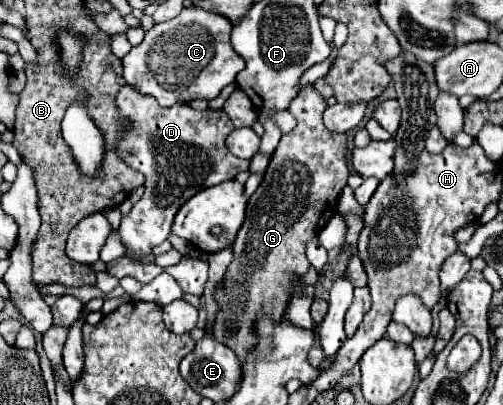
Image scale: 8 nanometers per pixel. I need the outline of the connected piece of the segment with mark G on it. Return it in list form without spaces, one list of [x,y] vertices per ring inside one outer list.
[[[306,84],[300,92],[300,96],[292,102],[290,112],[296,116],[298,126],[284,134],[278,148],[274,150],[268,170],[264,174],[264,180],[260,188],[250,196],[250,204],[246,210],[246,224],[242,224],[236,240],[234,240],[234,258],[230,266],[226,268],[222,284],[214,292],[214,300],[220,306],[220,312],[216,314],[212,322],[212,336],[236,352],[240,364],[244,366],[246,356],[250,350],[256,348],[258,336],[256,336],[256,324],[262,316],[268,316],[274,324],[282,320],[282,314],[288,306],[288,290],[290,284],[294,284],[296,278],[304,276],[310,270],[310,262],[306,258],[306,242],[316,238],[318,232],[326,226],[330,216],[338,210],[338,196],[342,188],[348,182],[350,170],[346,161],[346,133],[333,133],[324,128],[322,115],[328,108],[326,98],[314,88],[314,84]]]

